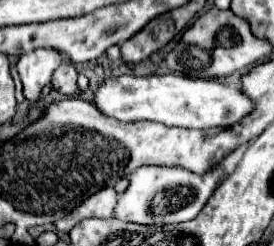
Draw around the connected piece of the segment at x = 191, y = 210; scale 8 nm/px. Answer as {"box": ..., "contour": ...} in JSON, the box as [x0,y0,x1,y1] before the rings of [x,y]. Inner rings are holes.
{"box":[114,165,222,225],"contour":[[[154,165],[140,167],[130,175],[130,185],[124,191],[122,199],[116,203],[114,219],[138,225],[170,225],[190,221],[206,205],[208,197],[218,185],[220,175],[222,165],[212,167],[212,171],[208,171],[206,175],[194,175],[186,169],[160,169]]]}

